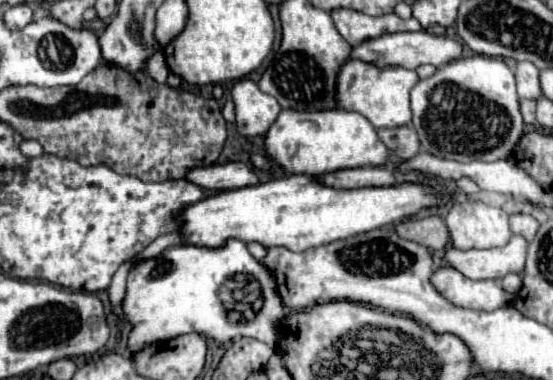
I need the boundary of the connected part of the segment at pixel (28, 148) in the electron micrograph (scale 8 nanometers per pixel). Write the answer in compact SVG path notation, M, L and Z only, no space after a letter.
M24 139L19 147L24 155L31 158L41 156L44 153L41 145L37 141L31 139Z

